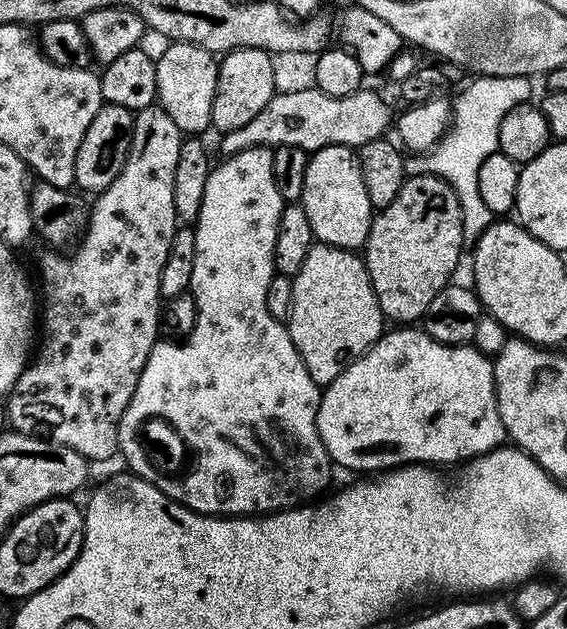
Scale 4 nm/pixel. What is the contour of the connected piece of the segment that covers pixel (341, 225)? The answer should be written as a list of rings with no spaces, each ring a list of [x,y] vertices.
[[[327,146],[315,151],[304,166],[304,183],[300,186],[299,205],[304,207],[306,220],[310,220],[313,239],[326,246],[337,246],[343,250],[359,251],[368,238],[374,208],[370,196],[366,196],[366,180],[362,180],[362,168],[357,151],[351,146]]]

